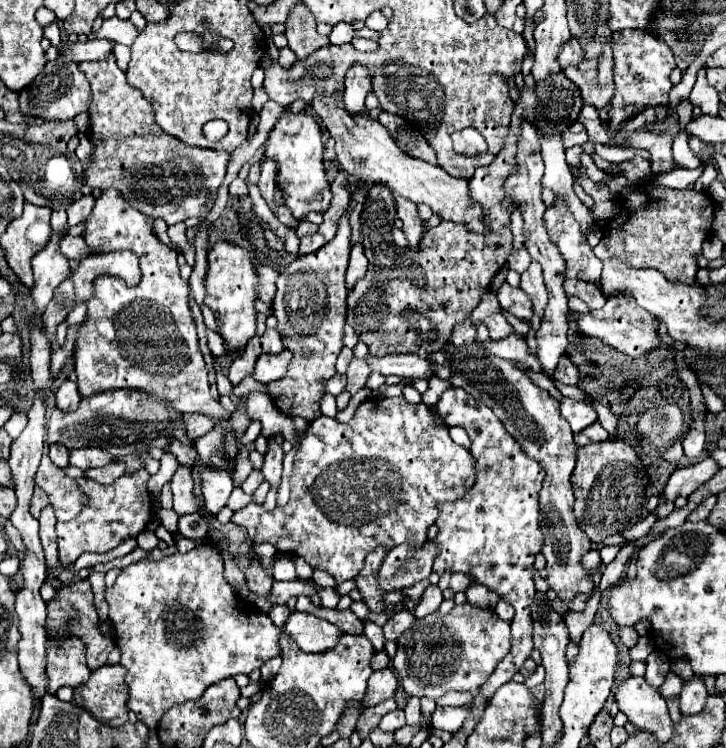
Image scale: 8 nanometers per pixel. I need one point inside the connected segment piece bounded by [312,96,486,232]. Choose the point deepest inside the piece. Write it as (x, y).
(362, 139)

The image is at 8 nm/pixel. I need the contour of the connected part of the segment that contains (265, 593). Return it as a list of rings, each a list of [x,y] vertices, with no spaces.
[[[256,556],[254,562],[250,562],[250,566],[246,566],[246,582],[248,582],[248,588],[252,592],[258,594],[256,598],[256,606],[268,614],[268,610],[272,608],[272,602],[268,602],[268,596],[270,596],[270,588],[272,588],[272,566],[270,568],[264,568],[260,558]]]

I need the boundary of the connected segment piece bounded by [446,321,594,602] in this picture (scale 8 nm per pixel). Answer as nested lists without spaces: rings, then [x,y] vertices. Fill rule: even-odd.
[[[483,321],[477,327],[476,342],[472,346],[446,346],[446,358],[454,368],[454,376],[450,378],[452,386],[464,388],[468,394],[486,402],[506,430],[520,442],[524,452],[538,460],[538,464],[546,470],[544,486],[540,490],[540,514],[542,514],[542,534],[544,546],[542,554],[546,556],[548,564],[548,586],[556,592],[556,596],[564,602],[574,600],[578,594],[590,594],[594,590],[592,578],[582,570],[582,556],[590,550],[590,538],[578,526],[574,516],[574,496],[570,492],[570,474],[574,470],[574,434],[570,432],[570,424],[560,416],[558,400],[536,386],[522,370],[514,368],[512,362],[502,360],[498,356],[488,354],[482,348],[482,342],[490,340]],[[470,366],[470,378],[468,378]]]

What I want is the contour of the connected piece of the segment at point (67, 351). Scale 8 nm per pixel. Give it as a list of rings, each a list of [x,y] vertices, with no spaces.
[[[82,323],[76,324],[74,326],[70,326],[68,329],[68,334],[67,338],[65,341],[65,344],[52,354],[52,382],[54,382],[57,379],[57,376],[62,369],[66,358],[72,355],[72,350],[74,347],[74,342],[75,342],[75,333],[77,332],[79,326]]]

